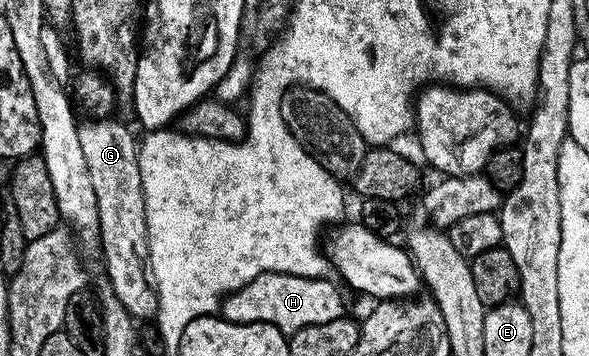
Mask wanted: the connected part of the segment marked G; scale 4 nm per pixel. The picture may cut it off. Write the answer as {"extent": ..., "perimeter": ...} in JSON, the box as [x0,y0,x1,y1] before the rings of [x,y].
{"extent":[79,118,158,321],"perimeter":[[[90,118],[79,123],[80,146],[88,161],[92,190],[96,190],[100,253],[106,263],[108,286],[135,321],[158,315],[158,292],[150,276],[144,190],[140,182],[139,141],[115,118]]]}

